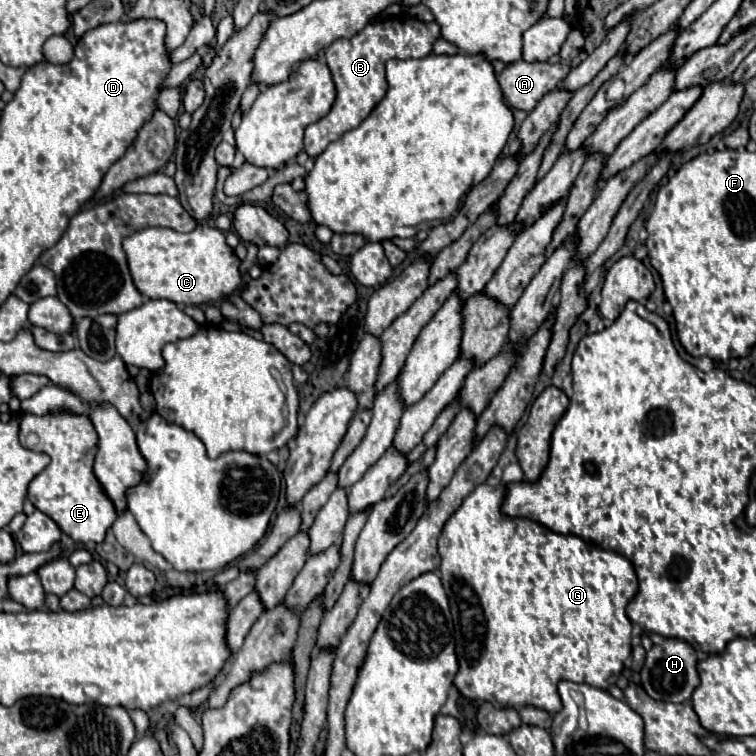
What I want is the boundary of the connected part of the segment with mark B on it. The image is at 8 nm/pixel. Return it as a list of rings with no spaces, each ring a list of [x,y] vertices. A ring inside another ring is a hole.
[[[402,17],[392,21],[376,21],[368,23],[360,33],[356,33],[350,41],[338,39],[326,49],[326,63],[332,73],[336,85],[336,101],[328,115],[320,121],[306,127],[304,133],[304,149],[310,157],[320,155],[332,141],[338,141],[346,131],[358,127],[368,113],[380,103],[386,95],[386,71],[384,65],[390,59],[422,59],[432,53],[432,45],[440,39],[440,27],[432,23],[418,21],[414,17]]]

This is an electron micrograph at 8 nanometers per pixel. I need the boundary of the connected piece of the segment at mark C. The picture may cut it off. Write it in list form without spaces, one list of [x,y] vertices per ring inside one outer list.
[[[202,223],[190,233],[148,227],[128,235],[122,245],[128,257],[128,267],[130,267],[136,289],[150,299],[168,299],[172,303],[184,303],[184,305],[208,305],[208,303],[222,301],[242,285],[240,259],[234,255],[234,249],[228,247],[224,233],[216,227],[208,227]]]

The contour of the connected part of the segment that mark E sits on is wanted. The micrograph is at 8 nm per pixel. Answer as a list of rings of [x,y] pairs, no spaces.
[[[24,413],[20,419],[20,443],[30,451],[46,453],[50,457],[50,465],[28,485],[28,497],[34,507],[56,521],[62,533],[66,533],[74,543],[102,543],[118,513],[92,471],[98,443],[92,423],[82,415],[64,413],[38,417]]]

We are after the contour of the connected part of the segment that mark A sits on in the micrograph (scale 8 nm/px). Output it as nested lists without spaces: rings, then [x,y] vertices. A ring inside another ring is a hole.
[[[572,29],[572,31],[578,33],[578,35],[574,37],[574,33],[570,33],[568,41],[566,41],[564,47],[562,47],[562,59],[560,59],[560,63],[556,63],[556,65],[550,65],[550,63],[526,63],[526,61],[520,59],[520,61],[516,61],[516,63],[510,63],[510,65],[498,75],[498,83],[500,83],[500,87],[502,87],[502,95],[504,95],[504,99],[506,99],[506,103],[508,103],[510,107],[522,109],[522,111],[530,113],[546,93],[554,91],[554,89],[560,85],[560,81],[562,81],[562,79],[568,75],[568,71],[570,71],[570,61],[572,61],[572,57],[576,57],[578,51],[580,51],[580,47],[582,47],[580,41],[578,41],[580,31],[578,31],[578,29]]]

